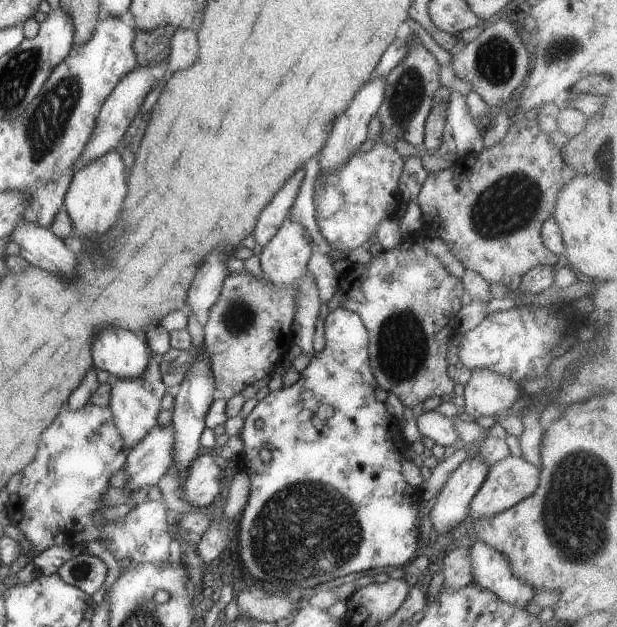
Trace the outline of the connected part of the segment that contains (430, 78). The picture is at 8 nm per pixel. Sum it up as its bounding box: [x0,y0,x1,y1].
[377,40,441,147]

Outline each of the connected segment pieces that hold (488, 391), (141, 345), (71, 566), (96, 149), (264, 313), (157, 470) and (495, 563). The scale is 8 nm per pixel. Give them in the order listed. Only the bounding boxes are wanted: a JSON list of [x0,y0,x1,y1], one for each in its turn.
[[463,368,521,420],[92,328,150,378],[57,552,107,596],[74,61,166,173],[203,272,296,400],[125,424,175,492],[471,538,535,607]]

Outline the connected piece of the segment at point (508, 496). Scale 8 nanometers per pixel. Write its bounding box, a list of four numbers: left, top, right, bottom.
[469,455,539,520]

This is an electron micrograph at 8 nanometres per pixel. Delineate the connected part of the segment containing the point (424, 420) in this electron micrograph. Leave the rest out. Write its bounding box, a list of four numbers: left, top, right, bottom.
[416,409,457,447]

